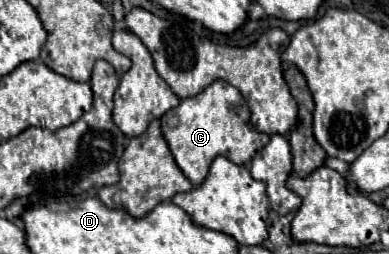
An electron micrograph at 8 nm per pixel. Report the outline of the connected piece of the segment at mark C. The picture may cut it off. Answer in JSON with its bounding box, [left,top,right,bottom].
[160,81,270,187]

